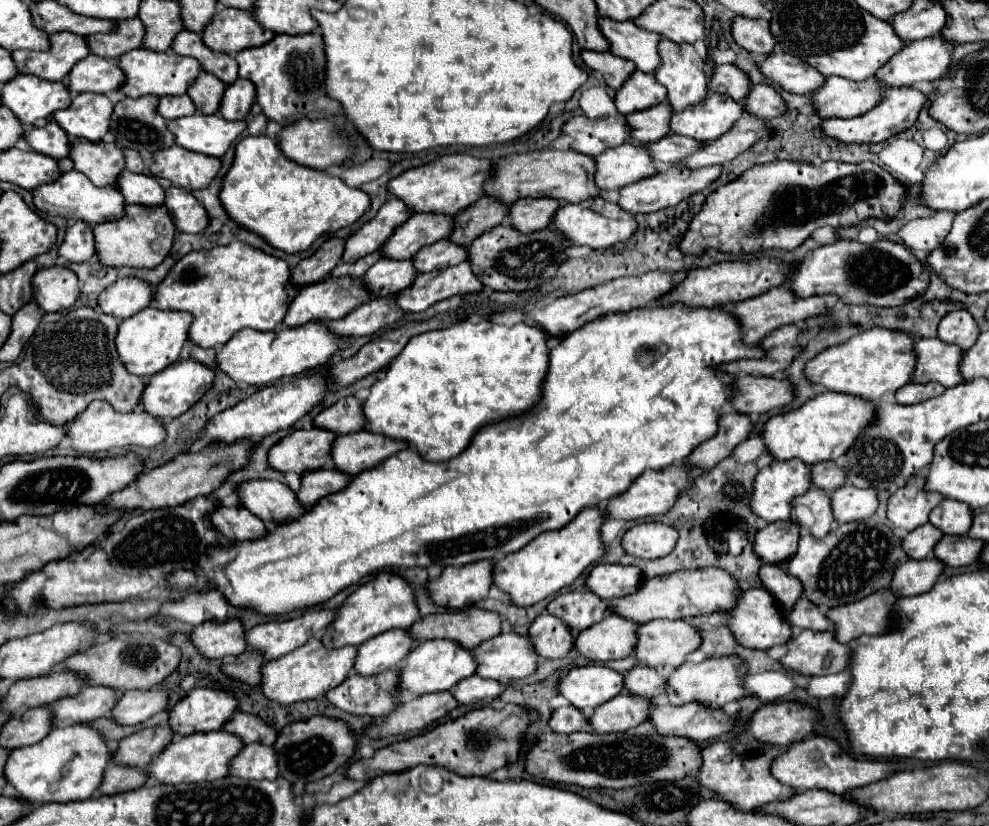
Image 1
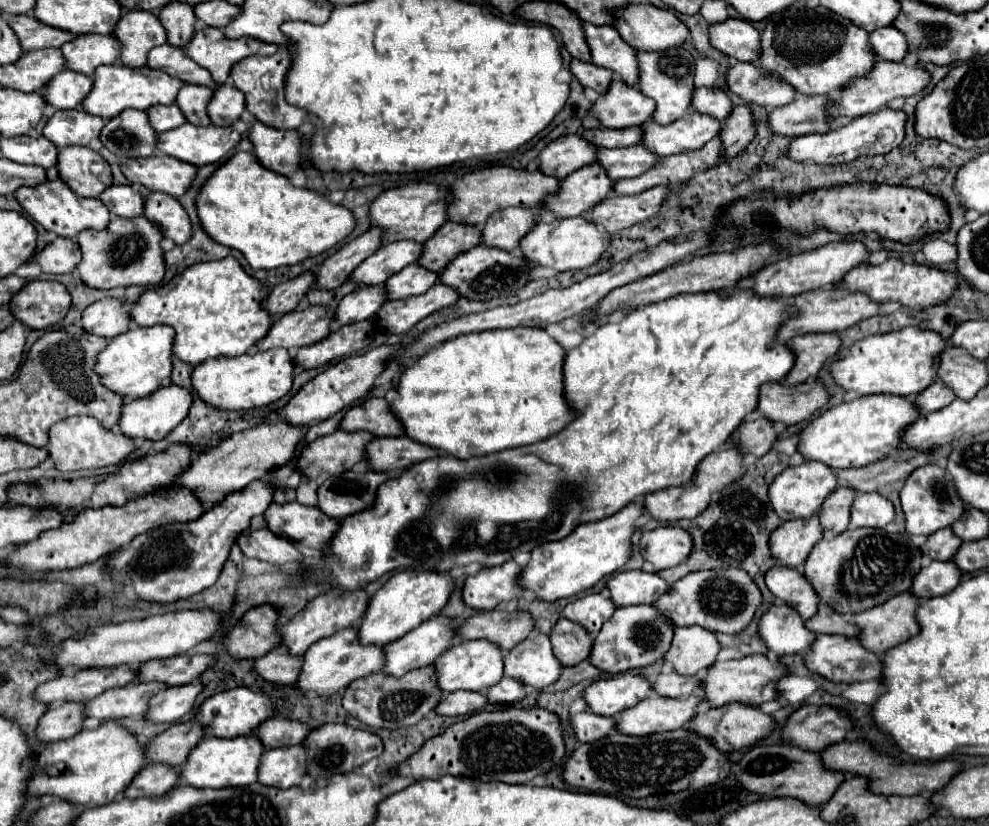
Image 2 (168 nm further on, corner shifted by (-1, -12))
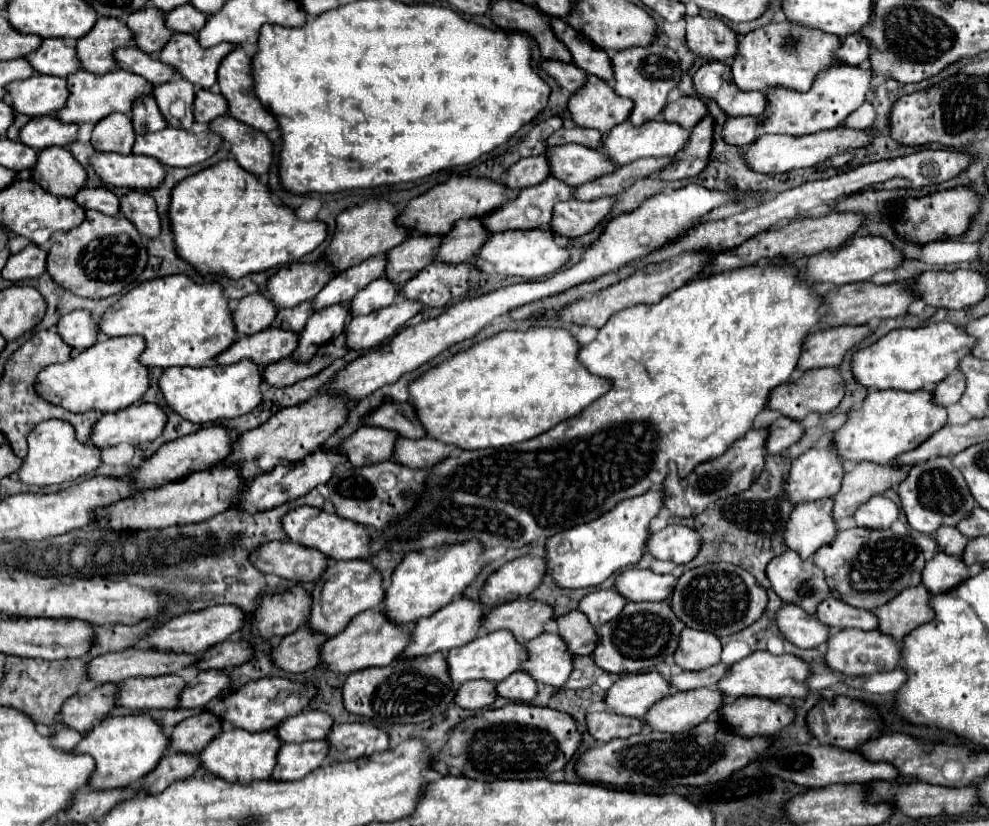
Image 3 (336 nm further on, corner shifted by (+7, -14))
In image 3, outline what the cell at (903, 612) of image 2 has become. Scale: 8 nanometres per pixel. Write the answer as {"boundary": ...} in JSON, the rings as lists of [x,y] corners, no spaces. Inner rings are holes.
{"boundary":[[[921,584],[903,590],[903,594],[895,596],[891,602],[887,602],[887,606],[871,610],[871,614],[877,614],[879,618],[877,630],[895,638],[897,642],[933,618],[933,610],[929,608],[929,592]]]}

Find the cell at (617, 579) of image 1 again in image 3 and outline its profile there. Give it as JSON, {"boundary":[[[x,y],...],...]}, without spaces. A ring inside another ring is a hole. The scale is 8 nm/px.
{"boundary":[[[627,568],[615,580],[615,590],[627,602],[661,602],[667,600],[677,584],[671,574],[655,574],[651,570]]]}

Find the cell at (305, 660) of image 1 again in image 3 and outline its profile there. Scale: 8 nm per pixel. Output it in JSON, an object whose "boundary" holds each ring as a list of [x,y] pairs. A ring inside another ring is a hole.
{"boundary":[[[365,610],[359,616],[355,616],[343,632],[329,638],[321,646],[321,652],[319,652],[321,664],[335,674],[345,674],[345,676],[365,670],[369,666],[389,666],[389,662],[407,646],[407,640],[409,640],[407,634],[409,634],[409,628],[389,622],[387,618],[383,618],[379,610]]]}

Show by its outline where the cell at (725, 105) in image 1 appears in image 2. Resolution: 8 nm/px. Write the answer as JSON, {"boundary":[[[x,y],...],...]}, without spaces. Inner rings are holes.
{"boundary":[[[687,110],[685,116],[667,126],[649,120],[641,124],[641,142],[649,152],[655,152],[657,156],[671,156],[675,152],[683,152],[683,148],[701,148],[707,144],[719,134],[719,124],[721,122],[711,120],[711,116]]]}

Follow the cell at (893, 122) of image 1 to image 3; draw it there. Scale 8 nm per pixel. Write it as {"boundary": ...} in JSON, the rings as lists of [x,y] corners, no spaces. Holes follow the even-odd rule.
{"boundary":[[[837,126],[835,130],[823,130],[823,134],[811,134],[803,138],[787,138],[787,134],[785,136],[783,134],[759,134],[751,146],[743,148],[743,154],[755,172],[781,174],[781,172],[789,172],[797,168],[815,168],[827,158],[835,154],[843,154],[847,150],[863,148],[871,144],[871,140],[873,136],[869,130],[847,128],[847,126]]]}

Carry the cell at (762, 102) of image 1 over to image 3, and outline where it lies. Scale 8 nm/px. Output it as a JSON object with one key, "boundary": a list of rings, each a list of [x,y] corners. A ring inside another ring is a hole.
{"boundary":[[[711,116],[703,118],[691,130],[691,136],[683,150],[683,156],[679,156],[679,160],[675,164],[661,170],[659,176],[663,180],[683,180],[683,178],[701,174],[707,168],[711,148],[713,148],[713,126],[715,126],[715,120]]]}

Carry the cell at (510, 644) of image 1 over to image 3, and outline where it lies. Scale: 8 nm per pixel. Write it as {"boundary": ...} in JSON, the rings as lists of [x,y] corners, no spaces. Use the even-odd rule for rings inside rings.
{"boundary":[[[541,634],[525,644],[527,660],[521,670],[531,674],[537,684],[561,688],[571,674],[571,654],[557,634]]]}

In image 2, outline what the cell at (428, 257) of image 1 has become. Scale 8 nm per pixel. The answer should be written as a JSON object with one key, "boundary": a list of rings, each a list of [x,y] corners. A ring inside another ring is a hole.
{"boundary":[[[409,264],[401,272],[395,272],[383,284],[387,300],[401,300],[403,296],[419,296],[437,282],[435,272],[423,272],[419,264]]]}

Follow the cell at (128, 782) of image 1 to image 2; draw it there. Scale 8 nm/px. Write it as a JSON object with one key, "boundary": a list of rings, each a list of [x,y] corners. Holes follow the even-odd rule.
{"boundary":[[[147,764],[137,778],[127,786],[125,796],[127,798],[155,798],[169,792],[171,786],[175,786],[181,778],[181,772],[167,766],[167,764]]]}

